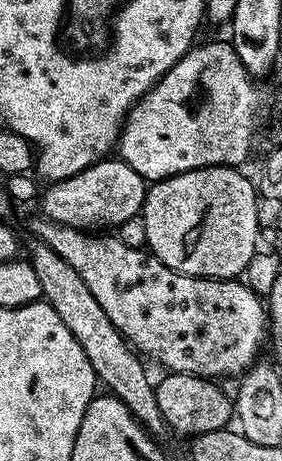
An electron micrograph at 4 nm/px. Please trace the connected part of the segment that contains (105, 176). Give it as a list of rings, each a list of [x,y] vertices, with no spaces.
[[[106,157],[75,177],[50,184],[47,189],[40,200],[42,214],[59,224],[88,231],[104,228],[103,225],[113,229],[140,214],[148,191],[147,181],[139,177],[129,163],[117,157]]]

